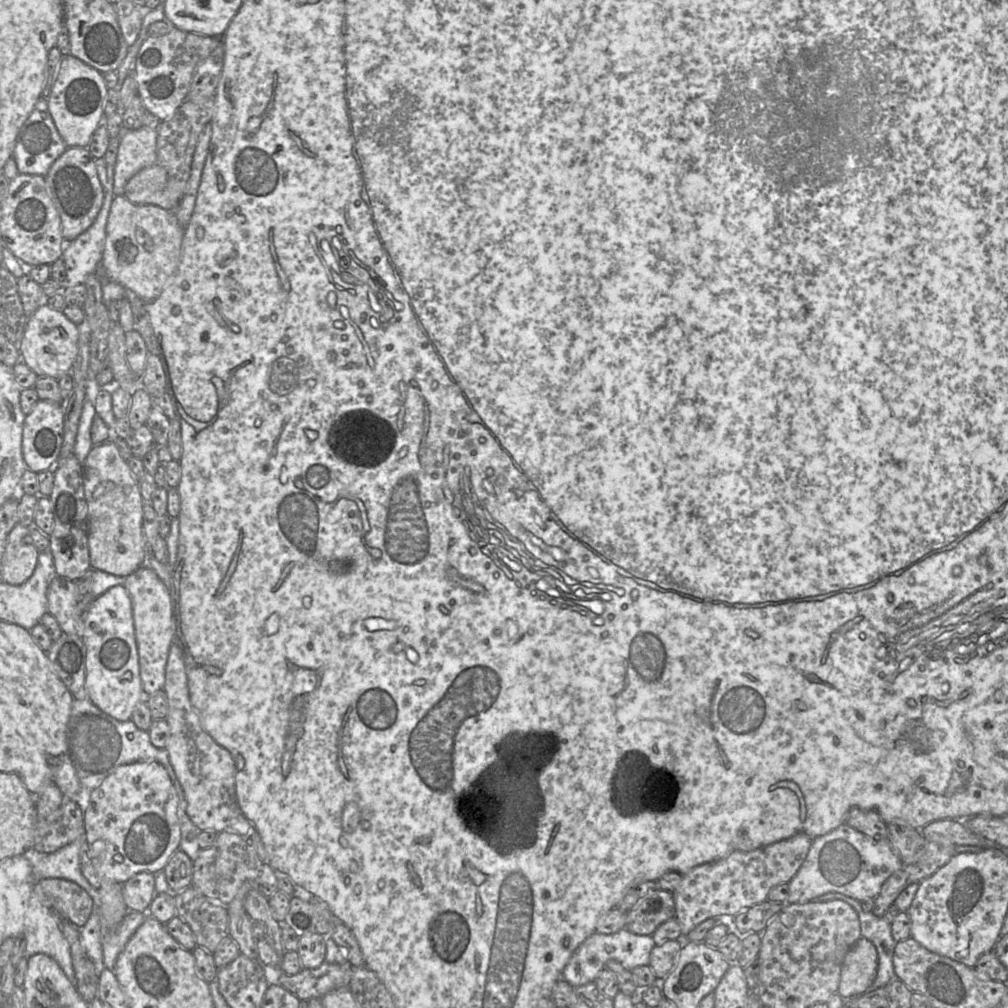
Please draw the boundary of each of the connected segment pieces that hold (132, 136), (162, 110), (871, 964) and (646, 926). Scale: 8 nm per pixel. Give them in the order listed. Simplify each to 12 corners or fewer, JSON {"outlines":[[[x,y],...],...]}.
{"outlines":[[[121,128],[113,190],[157,164],[158,130]],[[173,28],[135,63],[146,110],[169,120],[219,37]],[[861,937],[845,955],[837,994],[864,994],[875,980],[876,947]],[[654,890],[626,914],[625,929],[652,935],[675,918],[671,892]]]}

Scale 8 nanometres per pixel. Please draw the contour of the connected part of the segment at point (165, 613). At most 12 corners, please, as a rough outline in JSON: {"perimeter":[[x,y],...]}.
{"perimeter":[[141,566],[125,578],[144,696],[162,690],[176,615],[170,591]]}

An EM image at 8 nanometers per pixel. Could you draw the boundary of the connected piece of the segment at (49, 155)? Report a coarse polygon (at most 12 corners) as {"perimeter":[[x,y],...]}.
{"perimeter":[[40,97],[13,151],[19,173],[46,176],[67,145]]}

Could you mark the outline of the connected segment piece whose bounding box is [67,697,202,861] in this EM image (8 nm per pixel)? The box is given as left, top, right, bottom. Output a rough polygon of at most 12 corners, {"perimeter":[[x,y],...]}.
{"perimeter":[[87,697],[73,699],[70,757],[82,787],[121,765],[157,761],[178,797],[180,850],[194,861],[200,830],[165,748]]}

